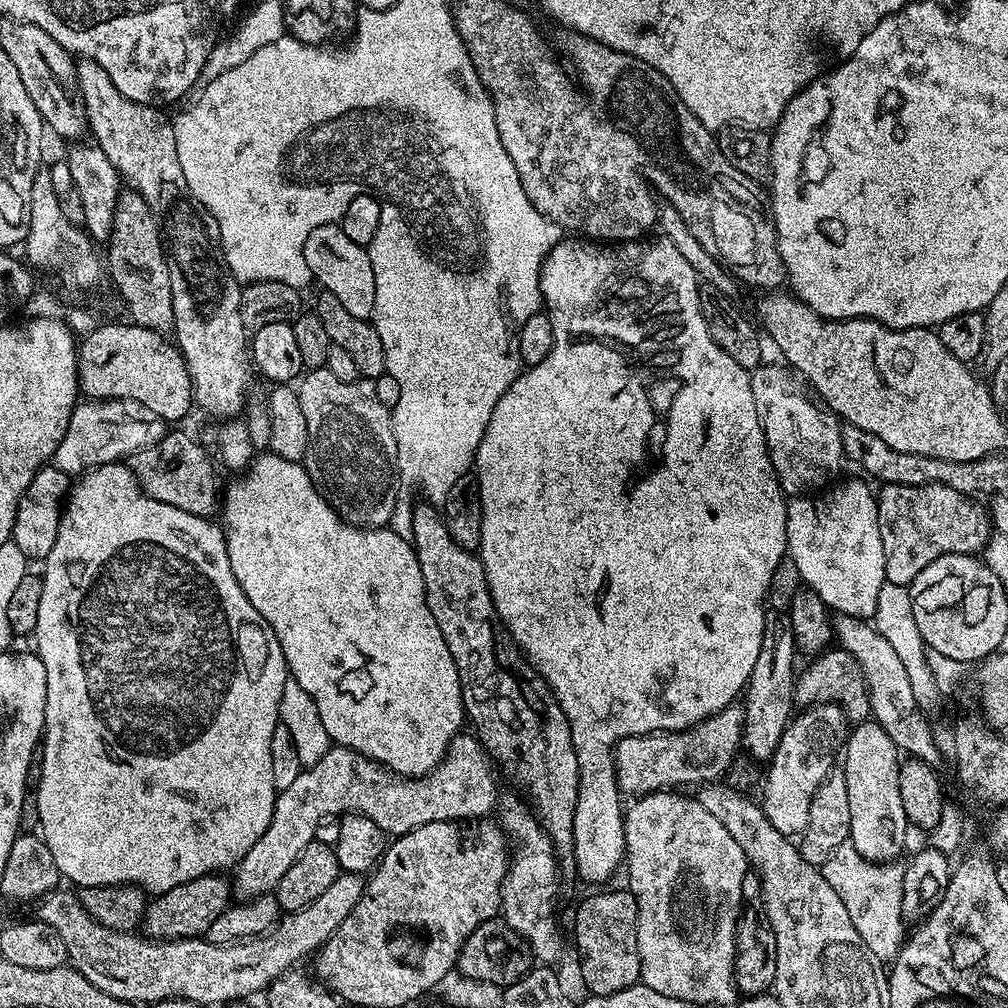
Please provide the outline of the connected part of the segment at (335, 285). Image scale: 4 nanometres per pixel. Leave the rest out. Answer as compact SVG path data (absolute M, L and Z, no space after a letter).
M337 223L323 224L315 227L307 235L306 242L303 244L303 258L307 273L314 280L316 278L325 291L334 294L348 314L352 314L356 318L369 319L371 317L374 298L374 270L368 251L363 245L352 242Z

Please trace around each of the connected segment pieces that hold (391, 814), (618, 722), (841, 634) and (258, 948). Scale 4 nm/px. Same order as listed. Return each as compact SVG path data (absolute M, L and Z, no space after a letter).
M458 734L452 739L448 753L444 755L440 765L419 778L405 778L388 771L383 764L375 760L367 760L365 756L353 752L350 748L333 746L318 762L307 765L288 785L279 789L274 806L274 814L270 826L266 826L266 834L250 846L250 850L241 858L234 869L234 892L241 901L253 900L255 896L267 896L282 882L282 874L294 866L298 854L306 850L308 844L316 838L318 826L324 820L339 818L346 812L361 812L374 822L389 837L395 838L414 830L418 826L426 826L426 822L439 820L471 821L473 818L484 818L488 811L497 807L502 792L496 789L496 772L493 761L475 735Z
M564 238L559 244L551 248L544 258L544 265L540 267L540 294L543 307L550 318L550 326L554 330L554 346L542 362L531 365L527 370L521 371L515 382L498 398L498 406L490 414L490 420L482 434L482 440L476 450L474 461L474 475L476 485L480 491L482 502L482 538L478 555L492 601L496 607L496 614L500 623L507 628L508 633L515 640L516 645L525 657L540 672L541 678L548 683L552 695L562 706L566 718L570 722L570 734L574 742L574 750L578 758L580 771L580 793L574 808L574 826L572 827L572 860L576 864L576 872L592 886L604 886L608 879L616 872L616 867L625 863L624 854L624 818L625 809L620 809L621 793L616 782L616 766L614 763L614 749L622 738L631 736L648 736L651 732L680 732L684 728L692 728L698 722L718 714L726 706L730 706L737 699L736 696L748 687L748 679L754 670L754 662L758 662L758 650L762 650L762 630L764 629L764 613L766 611L766 597L770 578L774 570L785 559L787 546L787 508L789 501L780 482L775 476L771 466L771 456L767 450L766 438L763 436L762 426L758 418L757 407L754 406L754 393L751 390L751 375L749 369L738 366L730 354L723 352L710 338L710 330L706 330L706 318L702 318L700 309L700 289L696 271L682 256L681 251L670 240L661 238L641 238L639 240L625 240L623 242L593 242L587 238Z
M845 615L835 617L834 640L839 647L845 648L852 655L854 662L858 662L862 670L868 687L868 711L871 719L889 735L901 753L913 760L939 765L940 748L936 745L936 736L932 733L931 726L928 725L929 717L918 706L918 702L914 702L910 678L890 642L886 642L886 638L882 638L882 634L878 634L878 630L867 619Z
M340 872L334 878L334 882L330 882L330 887L322 894L318 894L314 902L310 902L310 906L283 915L276 921L276 925L264 935L254 936L250 940L238 940L235 944L212 944L206 938L157 940L144 934L135 936L132 933L135 931L132 930L107 928L94 922L94 918L86 914L86 910L80 904L80 897L75 891L53 890L41 896L38 900L38 905L40 905L38 919L51 926L58 934L58 938L62 938L66 946L68 964L80 972L82 978L86 978L86 982L90 982L98 990L119 1000L128 1000L134 1006L140 1006L140 1004L155 1006L159 1000L175 999L196 1001L201 1006L208 1006L208 1004L220 1004L228 1000L246 998L254 995L255 992L263 993L273 980L277 980L291 969L288 968L291 964L296 964L302 956L312 951L315 953L323 948L324 943L338 930L338 926L346 922L358 898L362 898L365 883L363 875L355 872Z

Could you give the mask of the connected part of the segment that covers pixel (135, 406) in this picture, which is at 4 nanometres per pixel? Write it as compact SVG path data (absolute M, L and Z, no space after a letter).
M92 398L77 403L76 409L72 411L66 434L62 434L56 447L54 467L68 473L69 477L76 478L103 464L123 461L140 448L155 444L164 437L165 431L165 421L154 418L152 412L138 402Z

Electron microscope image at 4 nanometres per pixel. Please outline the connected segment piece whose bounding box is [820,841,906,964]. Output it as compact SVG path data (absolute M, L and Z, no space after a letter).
M851 841L842 843L838 849L827 859L826 863L820 866L823 877L830 883L834 892L838 894L842 904L847 906L847 913L850 916L850 922L853 922L855 930L859 937L866 944L867 949L881 964L888 964L895 960L897 953L903 947L905 932L902 932L904 926L903 905L904 905L904 869L905 867L898 862L875 863L869 862L861 856Z

